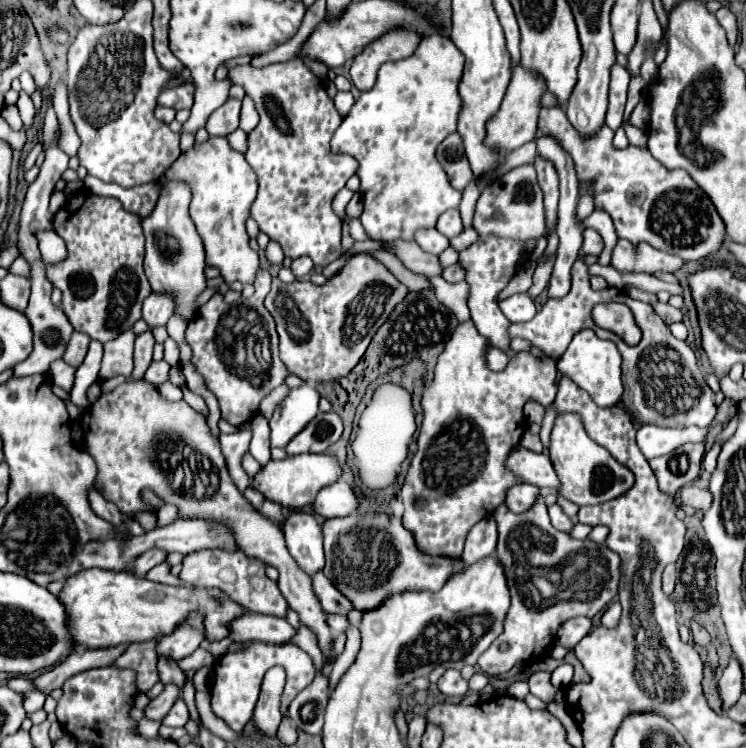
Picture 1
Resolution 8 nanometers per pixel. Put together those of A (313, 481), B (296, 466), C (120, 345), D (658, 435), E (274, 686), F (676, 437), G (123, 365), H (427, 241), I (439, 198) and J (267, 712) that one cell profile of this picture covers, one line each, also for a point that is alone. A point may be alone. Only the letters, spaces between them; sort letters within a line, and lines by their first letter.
A B
C G
D F
E J
H
I

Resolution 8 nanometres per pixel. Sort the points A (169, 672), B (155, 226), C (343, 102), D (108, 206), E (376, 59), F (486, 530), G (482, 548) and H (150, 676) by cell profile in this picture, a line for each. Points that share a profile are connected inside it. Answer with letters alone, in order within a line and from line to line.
A
B
C
D
E
F G
H

